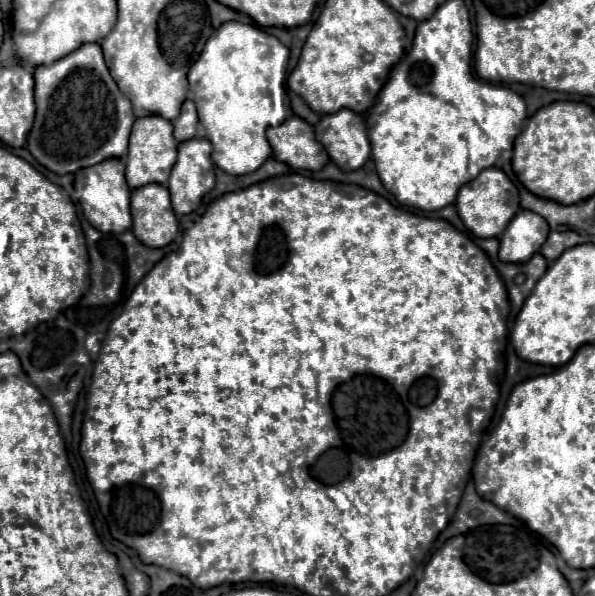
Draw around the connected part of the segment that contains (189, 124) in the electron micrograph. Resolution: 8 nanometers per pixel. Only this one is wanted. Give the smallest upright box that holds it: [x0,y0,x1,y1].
[172,100,198,142]

